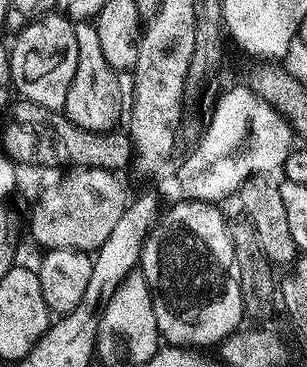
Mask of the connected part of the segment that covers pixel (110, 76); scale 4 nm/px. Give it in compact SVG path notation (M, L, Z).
M80 20L75 23L75 27L78 40L78 72L74 74L74 84L70 84L70 92L67 93L62 113L80 129L107 134L115 131L125 117L126 90L125 87L124 90L120 87L121 75L106 61L95 25L88 20Z

